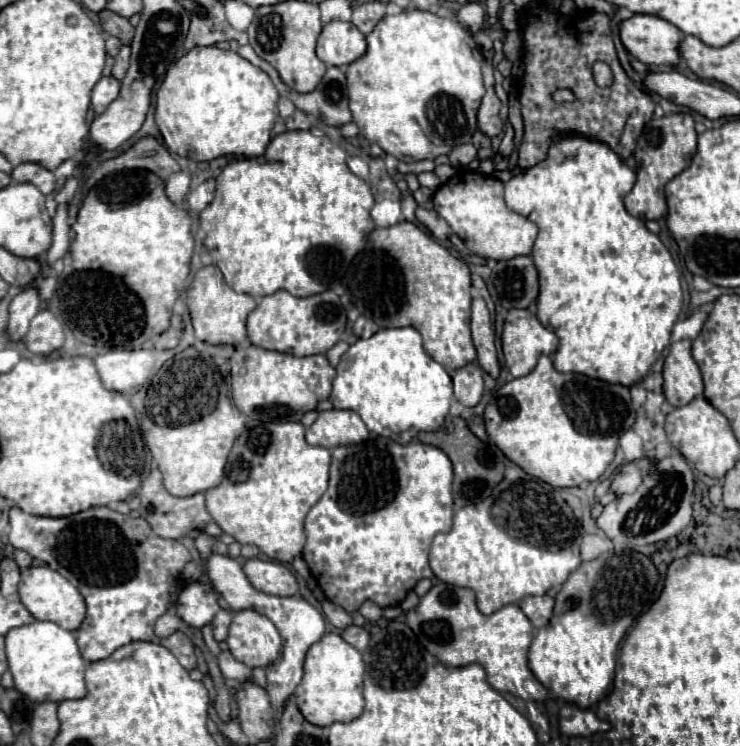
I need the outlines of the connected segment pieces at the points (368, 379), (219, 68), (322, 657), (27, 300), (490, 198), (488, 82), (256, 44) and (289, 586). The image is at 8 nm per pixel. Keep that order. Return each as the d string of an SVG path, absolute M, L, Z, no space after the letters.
M413 327L381 329L369 339L359 339L341 357L329 399L335 409L357 411L369 431L407 445L421 431L435 431L443 425L445 415L449 413L449 407L453 403L453 381L445 367L425 353L419 331L415 331Z
M215 45L193 47L167 69L167 75L157 91L155 121L167 149L177 155L189 155L193 161L211 161L221 155L259 157L271 141L271 129L277 119L277 101L279 93L269 75L251 65L239 53L231 49L217 49Z
M327 633L305 655L305 675L295 689L297 707L303 717L319 727L335 721L349 723L363 713L363 673L365 663L361 653L349 645L339 633Z
M27 287L13 297L9 307L9 337L13 341L19 341L27 335L29 323L39 311L39 303L41 303L39 291L33 287Z
M461 171L451 177L433 195L435 211L447 221L455 235L467 245L471 253L485 259L513 259L517 255L529 255L537 237L537 225L511 211L503 201L503 183L487 177L479 171Z
M491 61L483 63L483 79L485 79L485 97L479 107L479 131L483 131L487 137L497 137L503 131L503 121L499 117L501 101L495 95L495 79L493 79L493 67Z
M283 1L269 7L257 7L255 17L247 29L249 45L269 61L281 79L299 93L309 93L325 75L325 63L315 55L315 43L321 33L319 7L305 1Z
M247 559L243 571L251 585L269 595L297 595L299 585L293 572L283 563L263 561L263 559Z

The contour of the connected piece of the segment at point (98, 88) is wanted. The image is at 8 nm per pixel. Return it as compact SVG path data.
M101 77L95 83L93 95L91 95L91 107L95 115L101 115L101 111L105 111L105 107L117 97L119 89L121 89L121 83L117 83L117 79L113 77Z

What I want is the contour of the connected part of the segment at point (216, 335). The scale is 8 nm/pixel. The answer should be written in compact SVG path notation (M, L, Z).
M209 265L209 267L203 267L195 275L191 287L187 289L187 305L189 305L195 335L201 341L211 343L211 345L239 345L241 341L247 339L245 321L257 303L251 295L235 293L225 283L223 273L215 265Z

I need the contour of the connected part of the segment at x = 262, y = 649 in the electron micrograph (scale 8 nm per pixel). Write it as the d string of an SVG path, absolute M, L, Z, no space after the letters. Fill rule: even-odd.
M245 609L233 615L227 645L247 667L267 667L281 653L281 635L265 615Z

